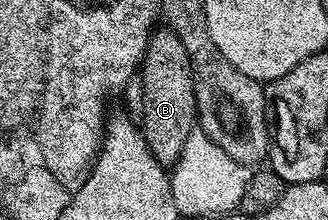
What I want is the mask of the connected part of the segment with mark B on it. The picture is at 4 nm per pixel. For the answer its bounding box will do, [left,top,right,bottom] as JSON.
[139,29,198,165]

